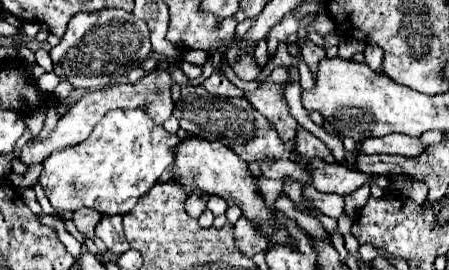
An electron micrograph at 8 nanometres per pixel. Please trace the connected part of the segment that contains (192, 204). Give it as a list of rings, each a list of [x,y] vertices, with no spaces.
[[[197,192],[189,194],[189,198],[187,198],[187,202],[185,202],[185,210],[189,212],[189,216],[199,218],[201,212],[205,210],[205,206],[207,206],[207,198],[209,198],[207,194],[197,194]]]

